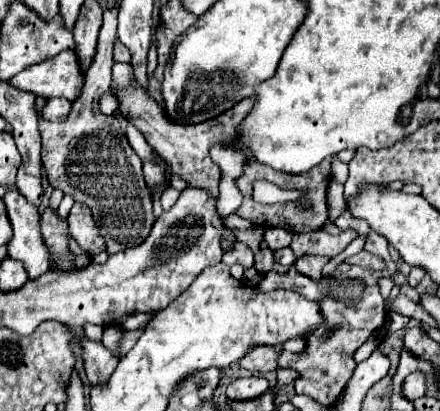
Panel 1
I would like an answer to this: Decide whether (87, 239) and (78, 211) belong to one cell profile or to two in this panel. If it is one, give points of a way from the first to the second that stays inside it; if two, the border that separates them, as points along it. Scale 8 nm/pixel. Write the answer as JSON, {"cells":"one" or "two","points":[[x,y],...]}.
{"cells":"one","points":[[82,225]]}

